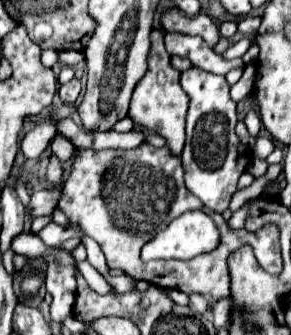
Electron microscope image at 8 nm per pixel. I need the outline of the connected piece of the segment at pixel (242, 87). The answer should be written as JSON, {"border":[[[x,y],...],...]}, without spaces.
{"border":[[[249,64],[249,66],[245,66],[245,72],[243,72],[241,80],[231,86],[231,98],[235,102],[243,100],[253,90],[253,84],[255,84],[255,66]]]}

